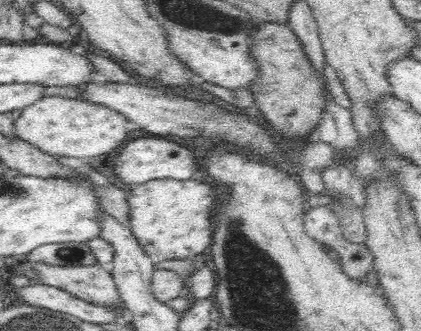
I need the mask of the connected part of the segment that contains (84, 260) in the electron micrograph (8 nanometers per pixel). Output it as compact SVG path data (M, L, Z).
M55 243L41 245L27 255L28 262L58 264L59 266L93 266L95 255L86 243Z

